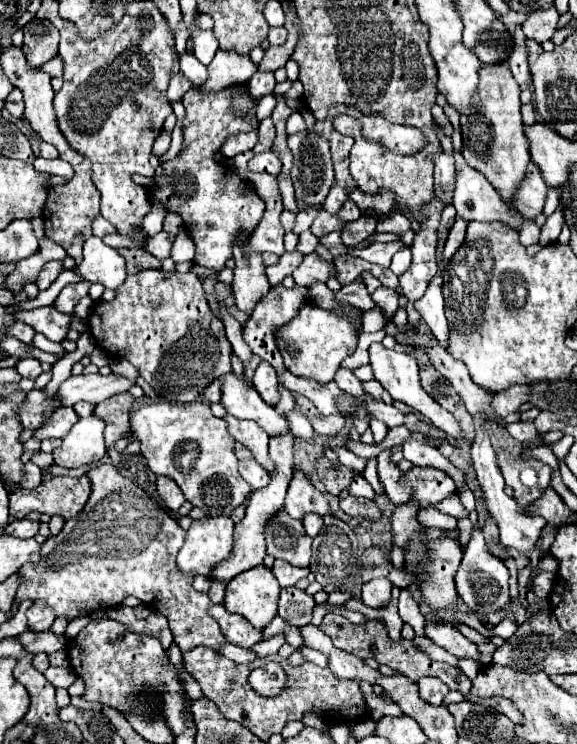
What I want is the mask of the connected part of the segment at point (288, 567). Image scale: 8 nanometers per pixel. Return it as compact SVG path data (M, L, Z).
M276 560L274 566L272 566L272 574L276 576L276 580L278 580L278 584L282 588L294 586L300 578L308 576L308 572L310 572L308 568L296 568L296 566L292 566L292 564L284 562L284 560Z

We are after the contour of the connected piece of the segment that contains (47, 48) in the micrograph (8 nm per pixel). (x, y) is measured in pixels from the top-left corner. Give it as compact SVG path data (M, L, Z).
M34 18L24 28L24 46L22 52L28 60L28 66L40 68L44 62L52 60L58 54L60 32L50 22Z

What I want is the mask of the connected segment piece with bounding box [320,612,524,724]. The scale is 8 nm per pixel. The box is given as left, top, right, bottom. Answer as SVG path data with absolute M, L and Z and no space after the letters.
M328 612L328 614L324 616L320 628L322 628L324 634L328 634L328 636L332 638L334 646L340 648L340 650L346 650L346 652L350 652L350 654L354 654L354 656L358 656L358 658L362 658L362 660L366 660L366 658L376 658L380 664L386 664L386 666L390 666L390 668L394 668L394 670L400 670L402 674L406 674L406 676L412 678L412 680L418 680L418 678L422 678L422 676L436 676L436 678L440 678L450 690L462 692L462 696L464 696L468 702L478 702L478 704L484 704L484 706L498 708L498 712L506 714L514 724L524 722L524 718L520 718L520 710L516 710L516 706L512 706L512 702L508 702L508 698L476 698L474 694L470 694L472 682L470 682L464 674L460 674L458 668L430 660L430 658L428 658L424 652L420 652L410 640L398 640L398 642L394 642L394 640L388 636L386 626L384 626L380 620L368 620L366 624L356 626L356 624L352 624L350 620L346 620L346 618L338 616L338 614Z

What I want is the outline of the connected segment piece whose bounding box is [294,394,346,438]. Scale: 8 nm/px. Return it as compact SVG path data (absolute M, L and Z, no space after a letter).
M294 394L298 406L302 408L302 412L312 420L312 426L314 430L320 434L320 436L326 436L326 438L332 438L336 434L340 434L346 426L346 420L342 416L322 416L316 406L312 402L308 402L308 398L300 396L300 394Z

